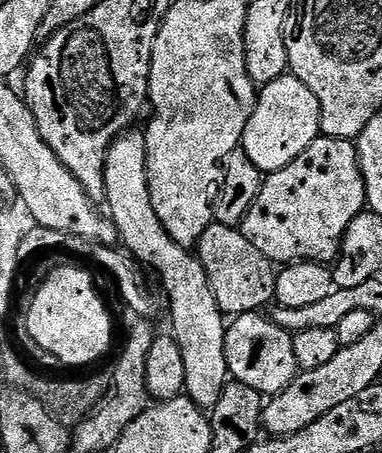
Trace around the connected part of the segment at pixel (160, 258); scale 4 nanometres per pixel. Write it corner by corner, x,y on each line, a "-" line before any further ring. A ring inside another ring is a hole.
126,130
113,139
113,145
105,155
105,199
108,215
117,228
120,243
127,249
130,256
146,269
154,268
161,284
165,287
165,296
169,299
169,320
173,323
171,335
173,341
179,346
183,356
183,374
185,375
184,395
188,396
195,406
203,410
212,410
220,400
225,387
230,383
231,377
227,366
227,350
225,349
225,330
227,317
219,310
215,302
215,294
207,282
207,274
203,270
200,260
190,249
179,246
171,234
163,226
159,214
155,214
155,206
151,202
149,189
149,175
147,174
147,150
145,149
144,131

